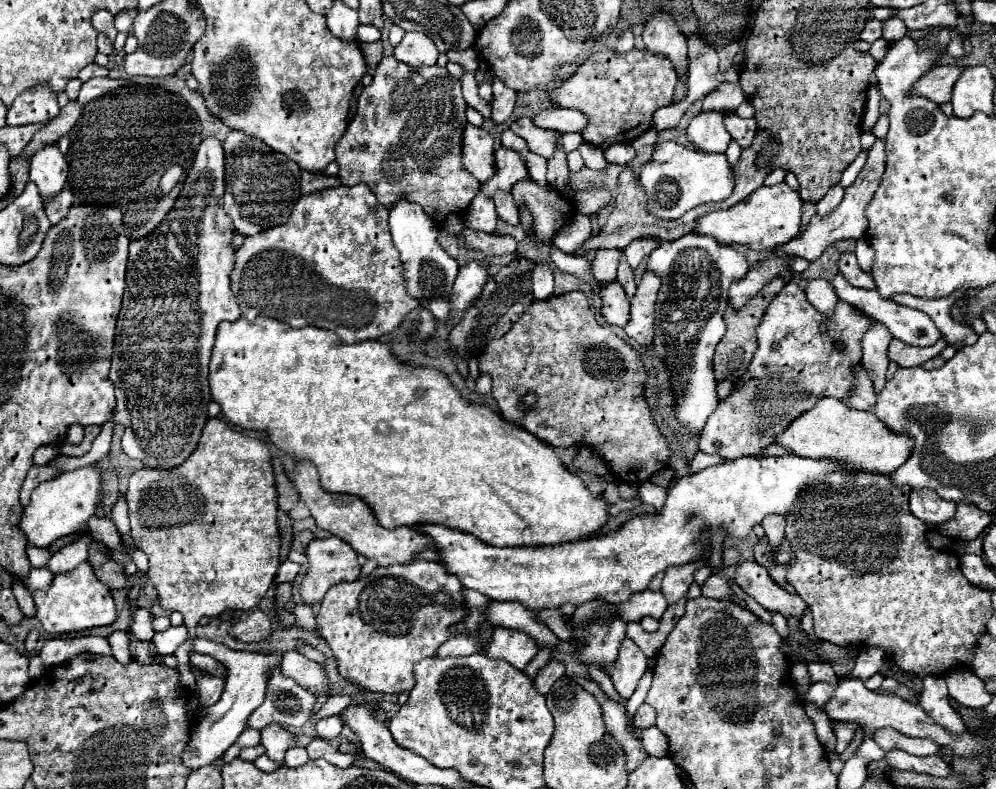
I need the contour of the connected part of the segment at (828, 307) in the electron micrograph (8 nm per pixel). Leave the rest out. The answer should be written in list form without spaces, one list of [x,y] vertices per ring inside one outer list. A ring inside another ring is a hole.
[[[814,279],[814,281],[808,281],[806,289],[806,299],[826,317],[830,317],[834,313],[834,307],[838,303],[838,297],[830,285],[830,281],[826,279]]]

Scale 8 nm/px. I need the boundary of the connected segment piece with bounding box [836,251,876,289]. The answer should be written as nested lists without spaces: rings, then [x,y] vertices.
[[[852,251],[842,253],[840,257],[838,257],[838,261],[836,261],[836,267],[838,267],[838,271],[848,279],[850,285],[862,287],[862,289],[876,289],[872,275],[870,275],[870,273],[862,273],[856,255],[854,255]]]

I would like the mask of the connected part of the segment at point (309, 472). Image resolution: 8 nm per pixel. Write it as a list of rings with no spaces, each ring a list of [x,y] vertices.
[[[296,463],[294,473],[288,477],[294,487],[298,489],[300,499],[304,501],[304,505],[310,509],[310,515],[316,519],[316,525],[340,539],[344,539],[346,543],[352,545],[352,549],[360,555],[364,555],[366,559],[374,559],[380,565],[392,565],[392,563],[406,563],[410,559],[416,557],[418,551],[426,549],[432,545],[432,541],[424,535],[420,535],[414,529],[408,527],[398,527],[398,529],[384,529],[382,525],[376,523],[374,513],[370,511],[370,507],[352,495],[334,495],[322,489],[320,479],[318,479],[318,471],[312,463]]]

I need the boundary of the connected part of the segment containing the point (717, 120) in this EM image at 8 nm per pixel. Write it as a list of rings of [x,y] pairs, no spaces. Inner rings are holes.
[[[702,111],[688,125],[688,141],[694,143],[700,151],[708,153],[724,153],[728,143],[732,141],[730,133],[724,127],[724,115],[728,111]]]

